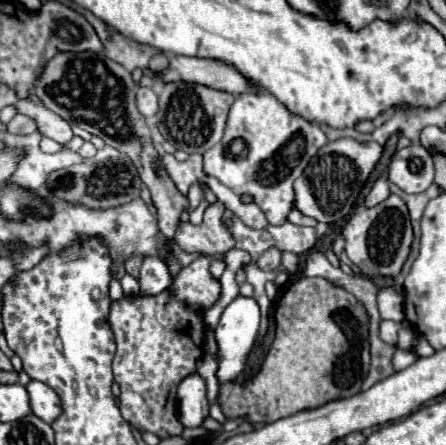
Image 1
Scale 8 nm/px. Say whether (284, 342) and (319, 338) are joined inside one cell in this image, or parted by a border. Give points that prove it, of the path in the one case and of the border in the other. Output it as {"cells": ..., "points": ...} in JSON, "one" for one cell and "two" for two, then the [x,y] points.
{"cells":"one","points":[[303,346]]}

